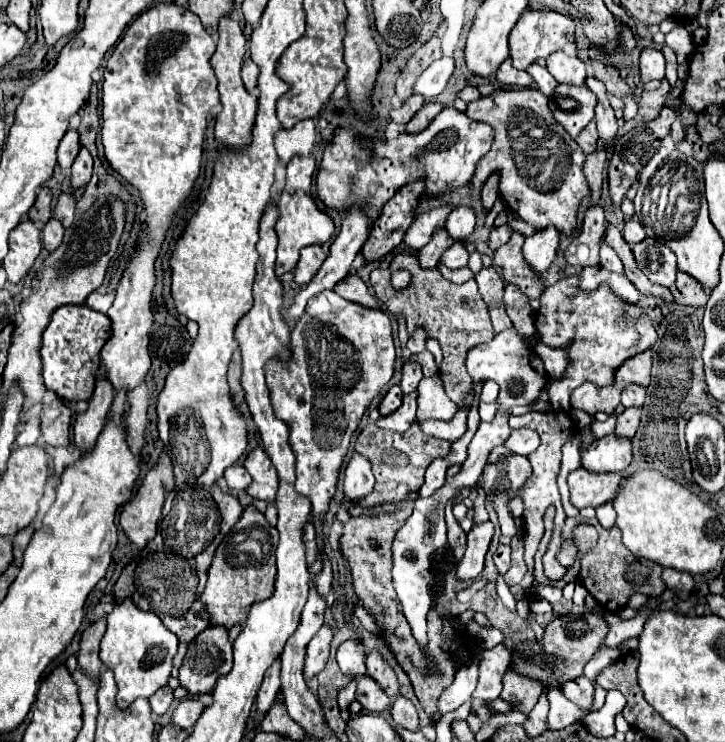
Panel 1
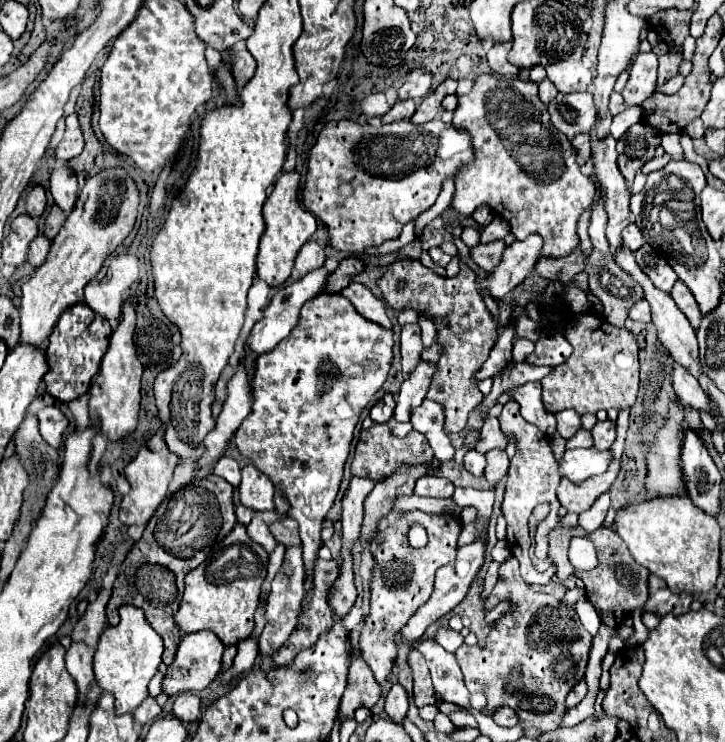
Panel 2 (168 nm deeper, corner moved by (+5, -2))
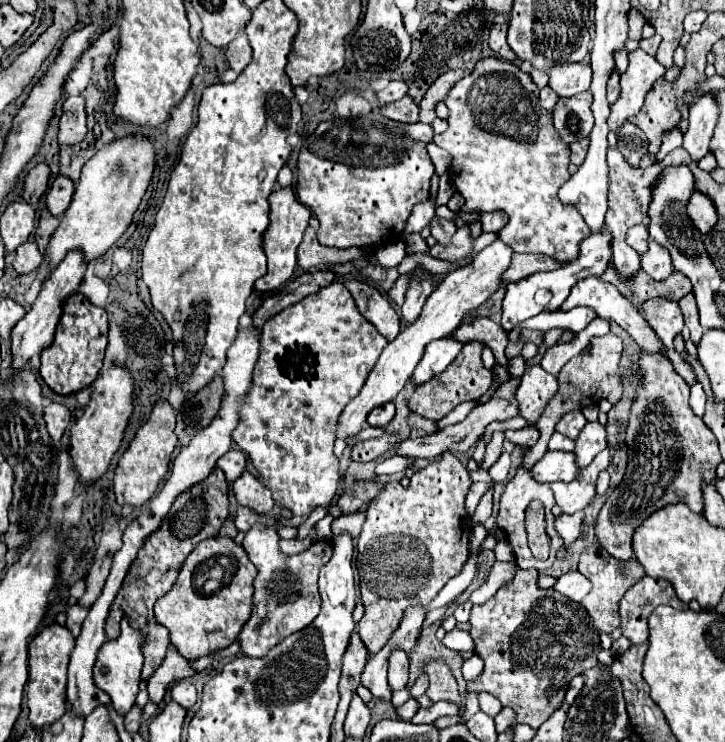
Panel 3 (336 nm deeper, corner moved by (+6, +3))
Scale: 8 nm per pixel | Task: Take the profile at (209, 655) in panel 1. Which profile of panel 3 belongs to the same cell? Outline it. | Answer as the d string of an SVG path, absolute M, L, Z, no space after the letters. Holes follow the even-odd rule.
M171 647L167 651L165 661L159 665L159 669L151 675L151 679L147 683L149 699L155 703L161 703L165 697L165 691L171 683L185 679L185 677L193 677L193 675L197 675L197 671L193 669L193 661L185 659L175 647Z

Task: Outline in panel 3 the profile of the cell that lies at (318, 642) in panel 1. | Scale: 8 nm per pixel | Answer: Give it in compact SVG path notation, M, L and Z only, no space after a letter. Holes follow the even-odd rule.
M261 525L249 529L241 545L259 573L255 581L253 615L245 625L243 633L239 635L239 641L241 641L241 651L245 655L263 657L277 643L311 625L313 619L319 615L321 597L317 591L317 575L319 575L319 569L329 563L333 549L331 549L331 543L327 541L315 541L311 549L299 555L285 555L279 549L277 529L261 527Z

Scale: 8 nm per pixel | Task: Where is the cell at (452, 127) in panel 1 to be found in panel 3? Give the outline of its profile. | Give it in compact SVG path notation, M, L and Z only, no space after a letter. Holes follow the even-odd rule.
M363 115L353 119L331 119L317 127L313 135L309 135L301 147L297 159L297 197L303 205L307 205L321 227L317 231L317 239L327 247L371 247L383 241L399 239L407 217L411 215L413 205L429 199L431 177L435 173L435 165L427 153L427 145L433 141L433 127L425 123L397 123L385 119L383 115Z

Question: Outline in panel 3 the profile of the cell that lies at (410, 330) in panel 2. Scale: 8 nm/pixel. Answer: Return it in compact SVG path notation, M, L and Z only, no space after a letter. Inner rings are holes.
M425 279L421 283L417 281L411 281L409 289L407 289L407 295L405 295L405 303L403 303L403 321L407 325L413 325L417 321L417 317L421 315L421 309L425 305L425 299L431 295L435 287L431 285L431 279Z

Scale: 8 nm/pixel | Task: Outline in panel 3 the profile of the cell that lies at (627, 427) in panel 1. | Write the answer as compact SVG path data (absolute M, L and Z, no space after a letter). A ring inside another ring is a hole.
M599 421L587 423L583 427L583 431L579 433L575 443L577 443L575 445L577 465L579 467L587 467L593 461L593 457L607 447L607 431Z

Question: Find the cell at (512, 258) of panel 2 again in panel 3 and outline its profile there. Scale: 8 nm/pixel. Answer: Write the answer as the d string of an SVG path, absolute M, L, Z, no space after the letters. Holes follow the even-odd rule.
M497 239L495 243L485 247L481 253L477 253L471 263L467 263L463 267L457 267L455 271L451 271L437 285L433 295L427 297L425 307L423 307L417 323L413 323L413 327L405 327L383 349L377 365L369 373L369 379L367 379L365 387L361 389L361 393L341 413L337 437L349 437L349 435L359 433L365 427L365 419L367 419L367 413L371 409L395 399L395 395L403 389L403 385L409 381L411 373L415 371L417 363L421 361L427 343L431 343L435 339L443 339L445 335L451 335L461 325L461 319L463 319L465 313L477 309L481 303L485 303L497 291L497 287L503 281L503 273L511 265L511 257L513 257L513 249L507 243L503 243L501 239Z

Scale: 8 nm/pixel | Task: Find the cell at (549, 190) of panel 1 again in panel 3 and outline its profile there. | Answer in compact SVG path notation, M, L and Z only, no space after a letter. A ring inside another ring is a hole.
M495 57L481 59L469 75L465 75L461 81L457 81L457 85L449 91L445 103L447 103L447 107L449 107L449 119L447 119L447 121L449 121L449 127L447 127L445 133L435 135L433 141L435 141L441 149L449 151L449 155L451 155L451 159L453 159L453 163L451 163L451 173L449 173L449 175L451 175L453 185L457 187L457 191L459 191L459 193L463 195L463 199L465 199L465 205L463 205L461 211L477 211L477 213L483 213L483 211L505 211L505 213L509 215L509 221L507 221L507 225L501 229L501 239L503 239L507 245L511 245L513 251L517 251L517 253L545 253L545 255L555 257L557 261L565 261L565 263L577 259L577 255L579 255L579 245L581 245L581 241L583 241L585 237L591 235L591 231L589 231L589 227L585 227L585 221L581 219L581 213L579 213L573 205L561 203L559 197L557 197L559 187L561 187L565 181L569 181L569 177L571 177L571 173L567 171L567 167L569 167L569 145L559 137L557 129L553 127L553 117L551 117L551 113L541 107L541 103L539 103L539 87L533 83L531 75L525 73L525 71L521 71L517 65L513 65L513 63L509 63L509 61L503 61L503 59L495 59Z

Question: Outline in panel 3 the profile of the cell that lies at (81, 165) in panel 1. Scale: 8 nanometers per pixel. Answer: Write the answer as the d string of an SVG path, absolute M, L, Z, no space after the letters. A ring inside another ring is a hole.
M57 175L51 183L51 189L47 193L47 207L55 217L61 217L65 213L65 209L71 203L71 195L73 195L75 183L65 177L65 175Z

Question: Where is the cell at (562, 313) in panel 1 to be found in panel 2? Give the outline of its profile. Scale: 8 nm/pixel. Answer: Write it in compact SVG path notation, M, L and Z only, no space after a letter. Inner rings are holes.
M518 338L514 342L514 350L512 350L512 356L514 356L514 362L524 362L524 358L534 350L534 344L530 340L524 340L524 338Z

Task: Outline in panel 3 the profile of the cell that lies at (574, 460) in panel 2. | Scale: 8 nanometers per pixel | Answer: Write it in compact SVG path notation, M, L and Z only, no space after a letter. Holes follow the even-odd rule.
M547 451L535 465L533 477L541 483L555 483L555 481L573 481L579 475L579 465L575 453L565 451Z

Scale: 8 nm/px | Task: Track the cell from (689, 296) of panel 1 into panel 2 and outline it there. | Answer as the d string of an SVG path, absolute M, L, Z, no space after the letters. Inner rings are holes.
M678 280L678 282L674 284L674 288L672 288L670 294L672 294L674 302L678 304L678 308L684 312L684 316L690 320L692 328L698 330L698 324L700 324L700 320L702 320L702 314L700 314L700 310L698 310L698 304L696 304L692 292L686 288L686 284L682 284L682 282Z

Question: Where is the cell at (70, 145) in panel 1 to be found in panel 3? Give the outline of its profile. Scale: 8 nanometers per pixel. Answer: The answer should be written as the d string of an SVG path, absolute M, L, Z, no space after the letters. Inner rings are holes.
M67 97L59 123L57 139L61 145L77 145L85 139L85 101L81 97Z

